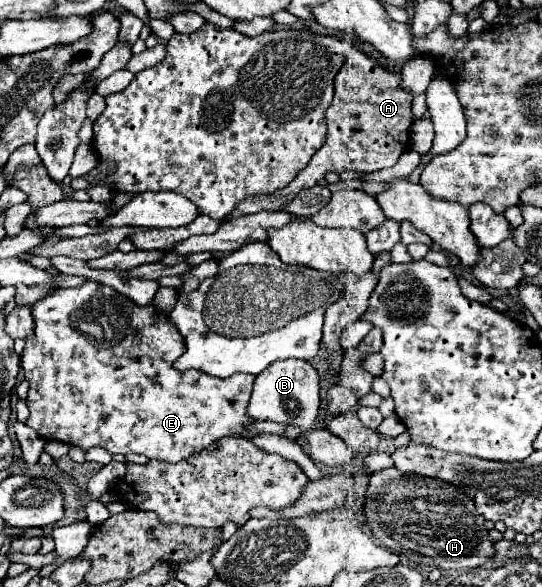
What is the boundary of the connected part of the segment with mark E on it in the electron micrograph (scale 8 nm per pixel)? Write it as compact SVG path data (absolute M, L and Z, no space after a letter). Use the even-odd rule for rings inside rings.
M88 282L80 288L62 288L62 290L54 290L54 292L46 294L32 306L32 318L36 324L36 328L34 328L36 336L26 340L22 360L20 360L24 376L30 382L30 390L28 390L28 398L26 398L30 416L26 420L26 426L36 430L44 440L60 440L70 446L78 446L82 450L88 450L92 446L104 446L110 454L124 454L124 456L126 454L144 454L148 458L156 458L156 460L164 460L164 462L180 462L194 452L212 448L214 440L218 440L218 438L240 434L240 428L244 424L252 422L252 418L246 416L246 404L250 400L250 390L252 390L252 376L232 376L232 378L222 380L222 378L214 378L214 376L208 376L198 370L174 368L172 364L176 362L176 358L182 356L182 350L186 350L184 340L178 334L178 330L174 330L174 326L168 322L168 318L156 316L156 310L152 304L148 304L146 308L140 308L134 302L130 302L126 296L114 292L108 286L98 284L98 282Z

